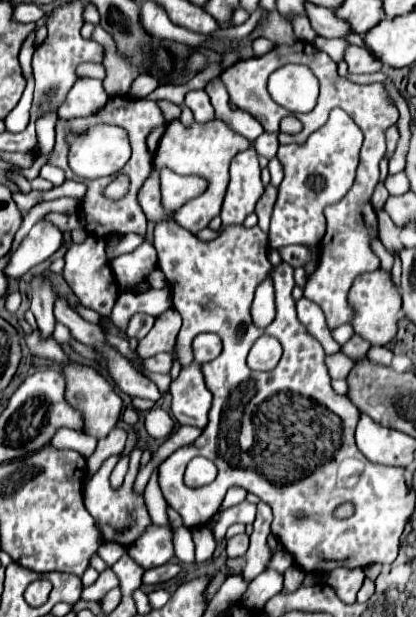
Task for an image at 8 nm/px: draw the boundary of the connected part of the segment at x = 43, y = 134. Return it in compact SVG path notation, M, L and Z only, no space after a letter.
M44 115L44 117L38 121L38 125L36 125L38 141L40 141L40 155L52 151L52 147L54 147L54 125L56 125L56 123L50 123L50 121L48 121L48 115Z

